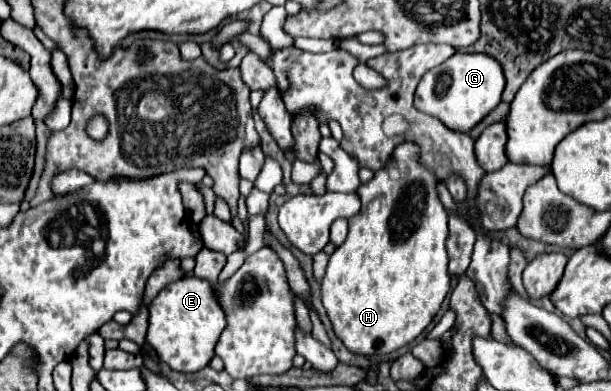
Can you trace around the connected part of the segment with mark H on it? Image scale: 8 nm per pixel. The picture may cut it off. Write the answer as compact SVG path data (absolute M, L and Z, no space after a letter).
M412 142L400 144L392 156L392 164L376 172L368 184L362 184L356 190L362 198L362 210L348 220L348 238L330 256L322 280L322 304L334 334L350 352L360 356L390 354L410 344L426 330L450 292L448 256L444 246L448 238L448 214L438 200L436 176L432 176L428 168L416 164L416 152L418 148Z

